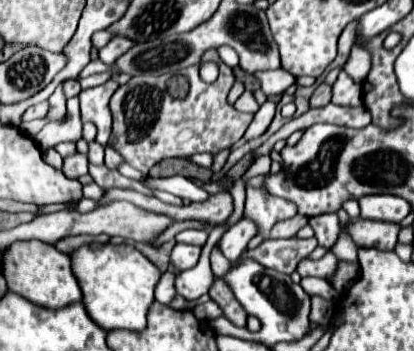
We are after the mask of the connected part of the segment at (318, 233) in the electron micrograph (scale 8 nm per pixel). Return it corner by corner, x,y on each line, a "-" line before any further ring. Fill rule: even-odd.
323,214
323,216
315,216
309,218
309,224
315,230
315,238
319,240
321,246
331,248
339,236
339,218
337,214

